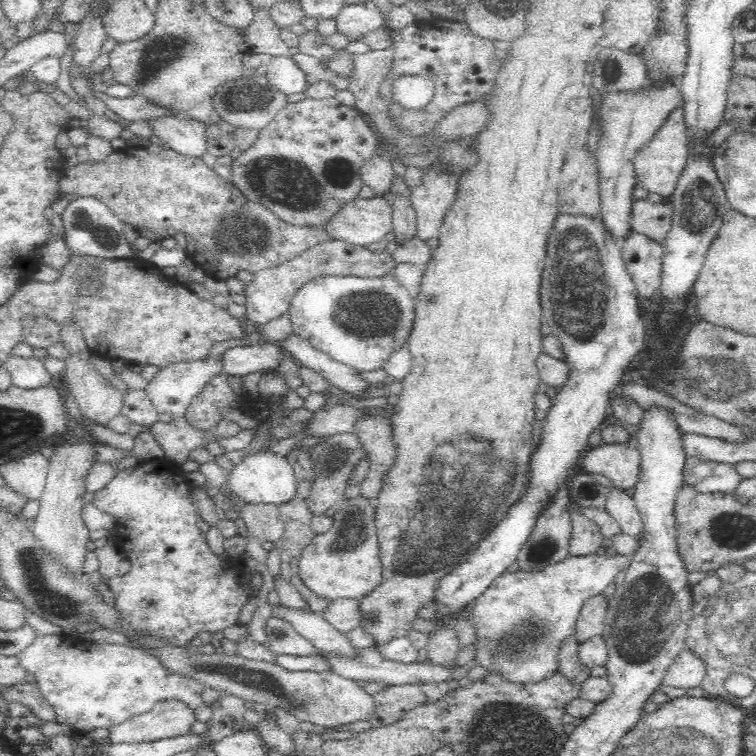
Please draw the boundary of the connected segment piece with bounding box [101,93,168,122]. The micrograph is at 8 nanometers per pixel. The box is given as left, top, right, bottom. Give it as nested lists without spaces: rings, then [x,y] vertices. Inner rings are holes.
[[[104,93],[101,99],[108,103],[110,113],[115,112],[128,122],[138,119],[146,120],[147,117],[161,116],[168,113],[134,94],[126,98],[117,98]]]

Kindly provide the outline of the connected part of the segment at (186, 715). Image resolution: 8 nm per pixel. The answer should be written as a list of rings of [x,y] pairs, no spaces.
[[[170,696],[168,700],[160,700],[144,714],[134,716],[118,726],[110,728],[109,740],[118,742],[148,742],[160,739],[173,739],[193,732],[194,723],[198,722],[196,712],[186,701],[177,696]]]

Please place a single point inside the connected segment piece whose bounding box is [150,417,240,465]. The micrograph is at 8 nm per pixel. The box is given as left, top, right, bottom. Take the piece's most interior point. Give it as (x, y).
(178, 438)

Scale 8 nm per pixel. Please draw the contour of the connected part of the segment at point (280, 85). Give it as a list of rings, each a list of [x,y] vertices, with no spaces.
[[[290,55],[272,57],[266,75],[272,86],[287,95],[305,92],[309,85],[303,68]]]

